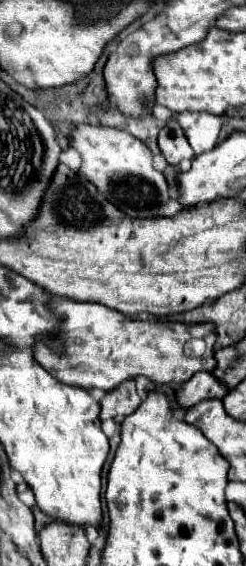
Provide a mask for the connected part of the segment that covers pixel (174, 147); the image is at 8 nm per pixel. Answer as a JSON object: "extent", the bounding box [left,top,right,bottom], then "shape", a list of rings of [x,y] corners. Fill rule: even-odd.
{"extent":[159,118,193,164],"shape":[[[171,118],[159,132],[159,148],[169,164],[179,164],[185,158],[193,156],[193,150],[175,118]]]}

